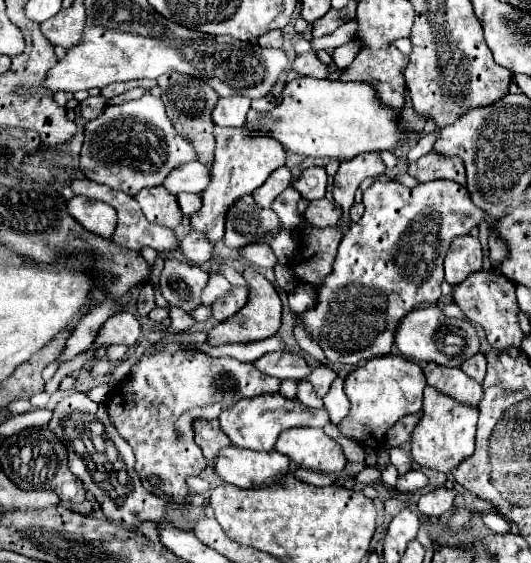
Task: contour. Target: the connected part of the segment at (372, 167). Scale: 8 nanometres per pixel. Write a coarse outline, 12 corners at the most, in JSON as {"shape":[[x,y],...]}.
{"shape":[[378,153],[342,161],[334,175],[334,201],[350,209],[366,177],[382,175]]}

